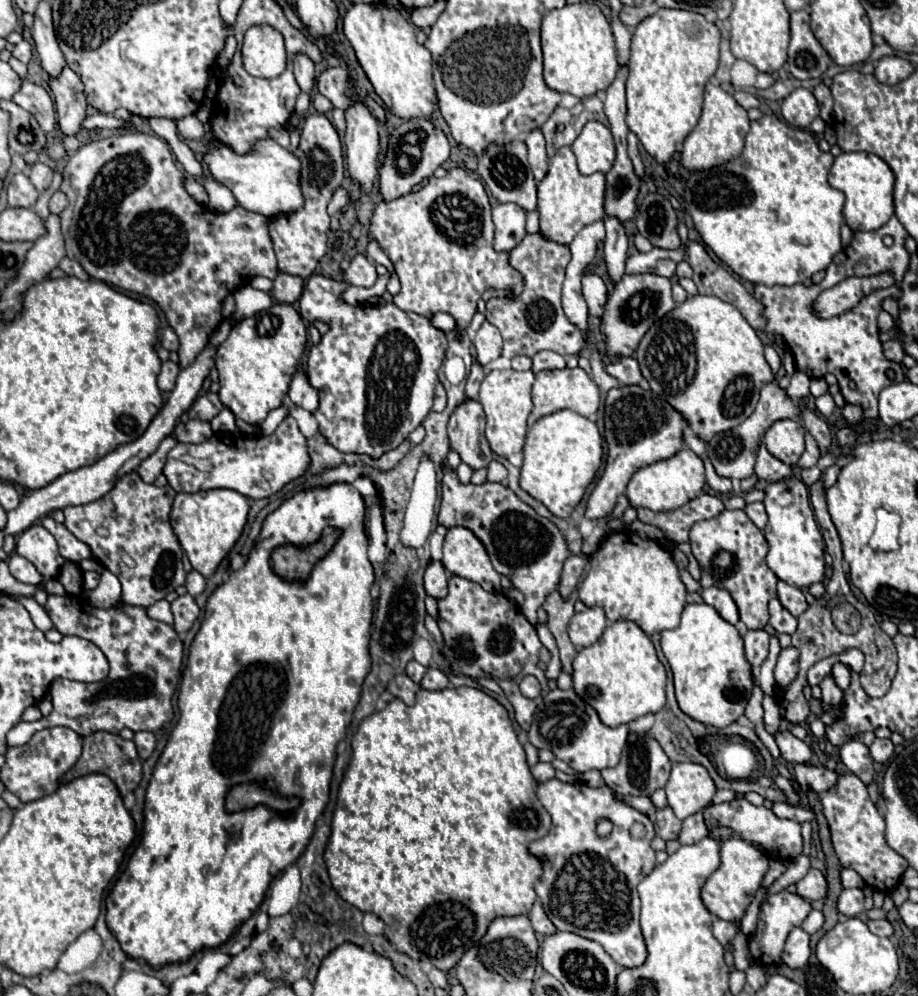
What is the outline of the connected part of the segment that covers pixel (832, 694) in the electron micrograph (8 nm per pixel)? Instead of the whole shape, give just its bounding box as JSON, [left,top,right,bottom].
[820,674,842,706]

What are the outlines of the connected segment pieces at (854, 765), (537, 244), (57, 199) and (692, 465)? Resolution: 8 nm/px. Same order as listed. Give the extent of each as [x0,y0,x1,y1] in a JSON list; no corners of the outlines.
[[840,738,872,784],[486,234,584,358],[50,190,68,214],[626,448,706,512]]

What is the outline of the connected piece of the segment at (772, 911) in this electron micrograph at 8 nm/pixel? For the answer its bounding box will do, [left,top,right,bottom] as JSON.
[748,890,810,964]

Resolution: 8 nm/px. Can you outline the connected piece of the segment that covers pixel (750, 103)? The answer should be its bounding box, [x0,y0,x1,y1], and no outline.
[734,92,758,110]

